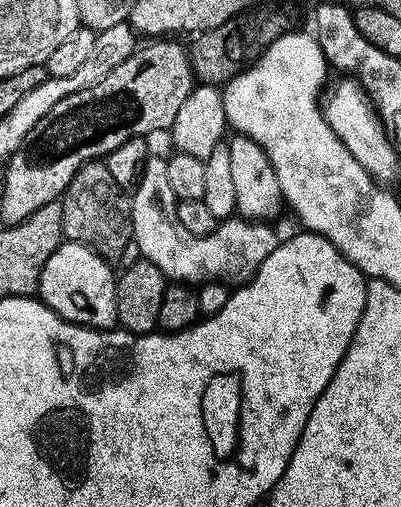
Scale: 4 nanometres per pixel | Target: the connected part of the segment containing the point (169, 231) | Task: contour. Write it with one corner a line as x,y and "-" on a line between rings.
148,156
143,179
131,197
133,207
134,244
142,260
153,263
167,277
168,282
202,287
212,283
246,283
255,278
260,267
277,251
281,236
271,223
244,220
235,215
224,220
209,237
198,237
177,220
180,202
173,187
169,187
167,161

